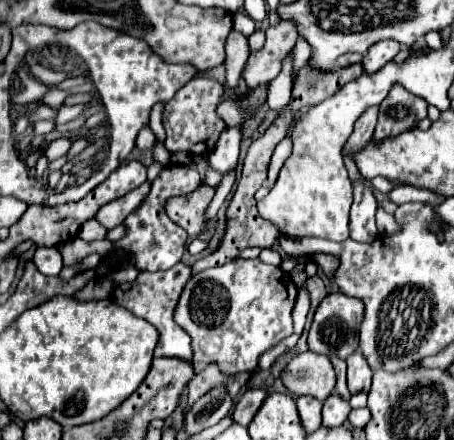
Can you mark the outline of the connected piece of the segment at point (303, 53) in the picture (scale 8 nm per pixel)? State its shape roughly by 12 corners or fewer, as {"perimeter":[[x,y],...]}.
{"perimeter":[[297,42],[293,50],[293,82],[309,60],[309,46]]}

